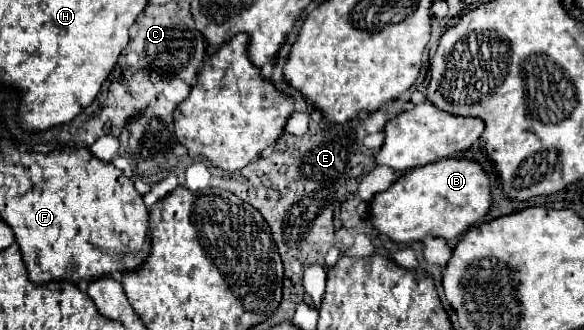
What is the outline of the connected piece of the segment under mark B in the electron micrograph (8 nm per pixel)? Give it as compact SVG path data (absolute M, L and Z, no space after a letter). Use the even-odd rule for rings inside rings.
M443 159L403 173L387 191L369 203L371 227L395 243L413 243L429 235L455 239L479 223L491 207L489 177L483 167L467 159Z

